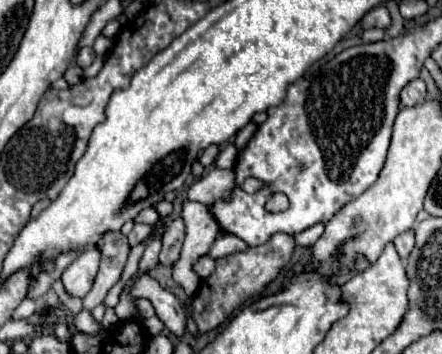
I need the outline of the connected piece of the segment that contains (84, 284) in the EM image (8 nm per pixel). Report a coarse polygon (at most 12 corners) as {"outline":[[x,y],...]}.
{"outline":[[98,247],[82,251],[68,265],[62,283],[84,297],[98,273]]}

